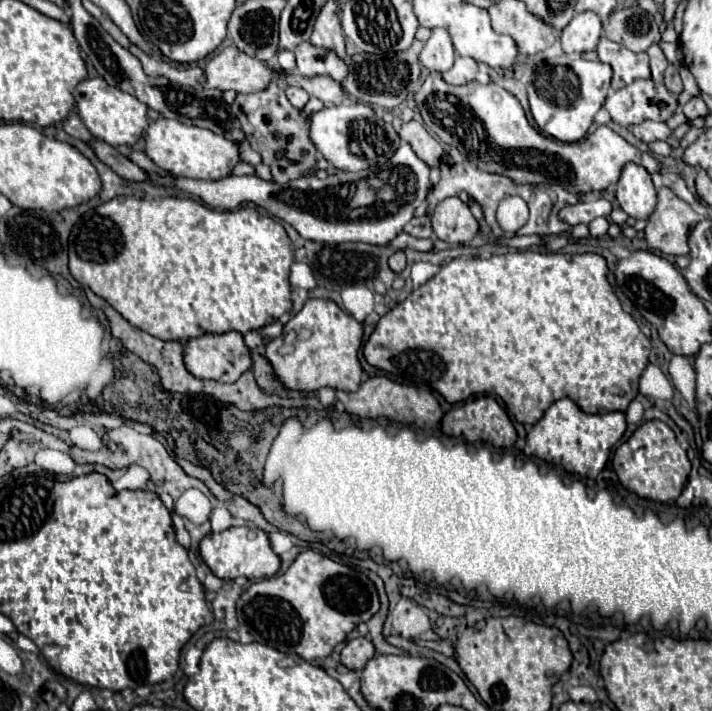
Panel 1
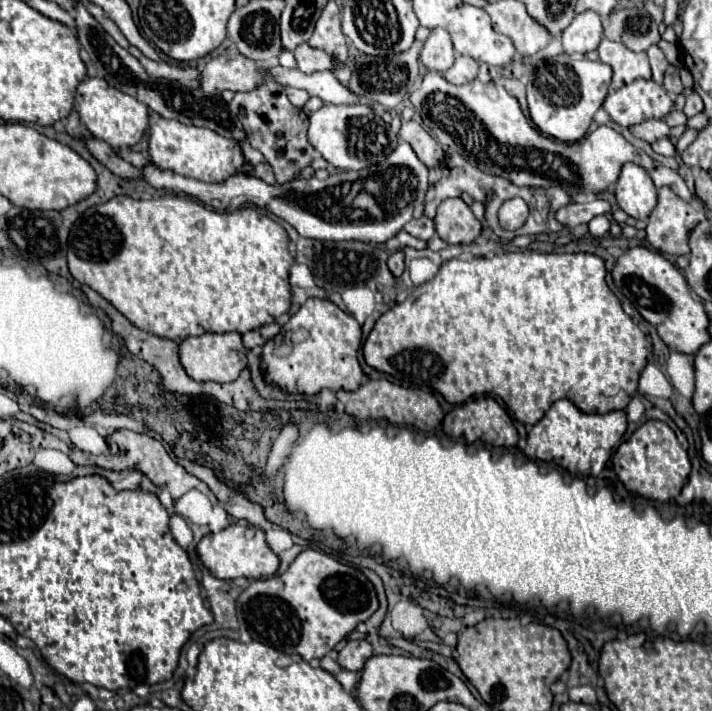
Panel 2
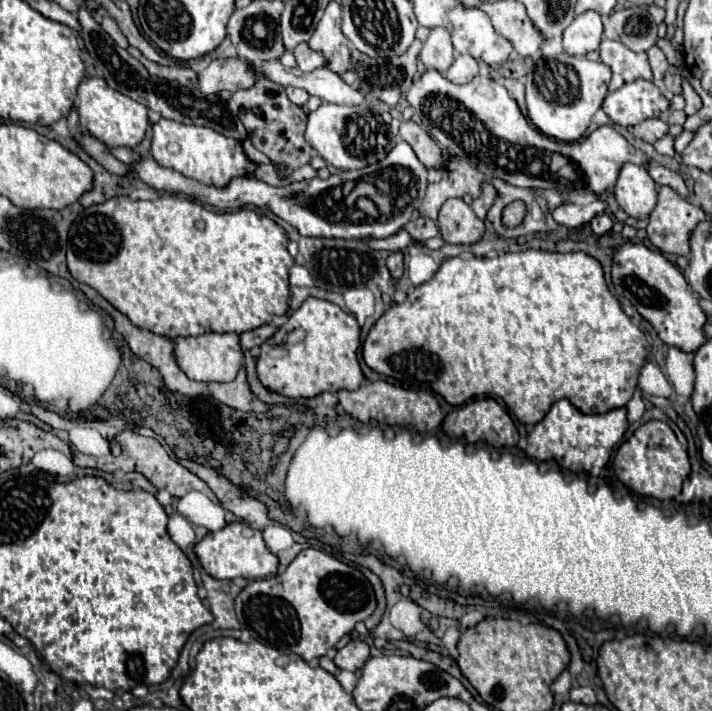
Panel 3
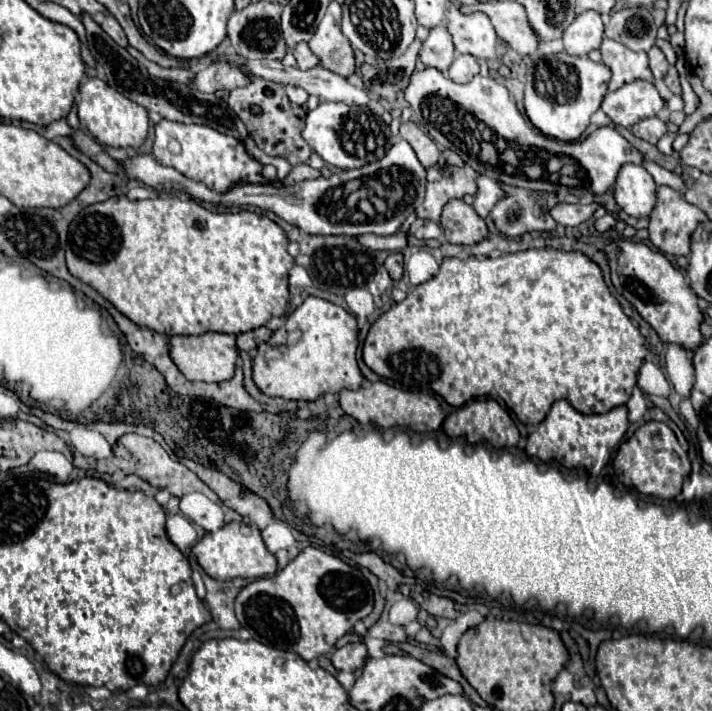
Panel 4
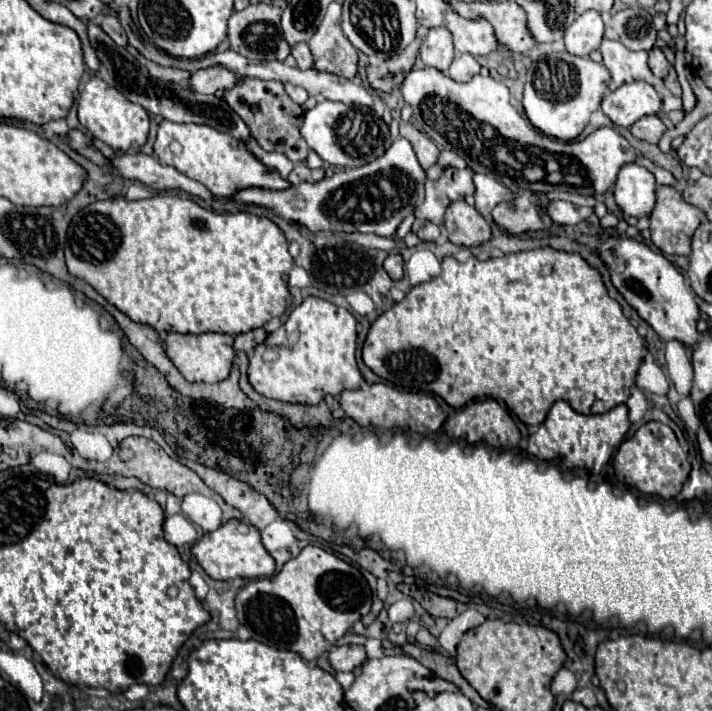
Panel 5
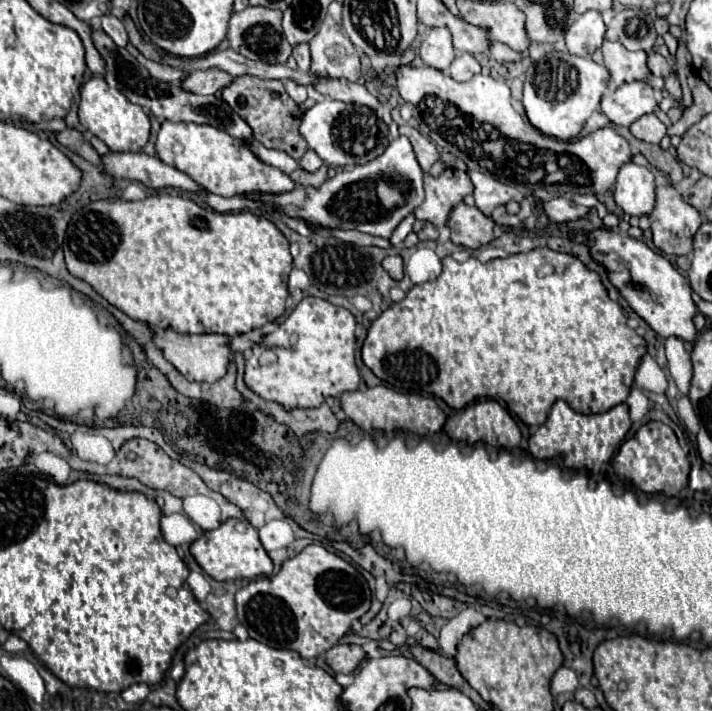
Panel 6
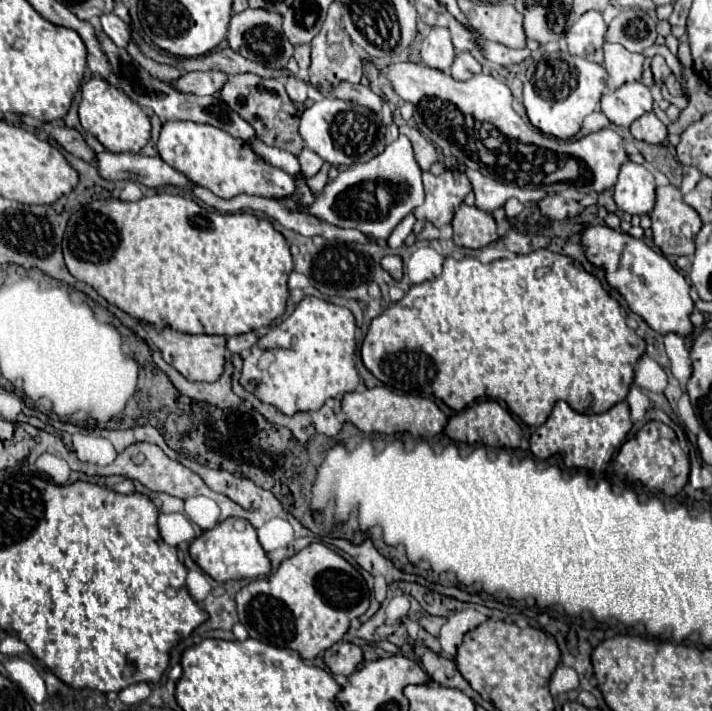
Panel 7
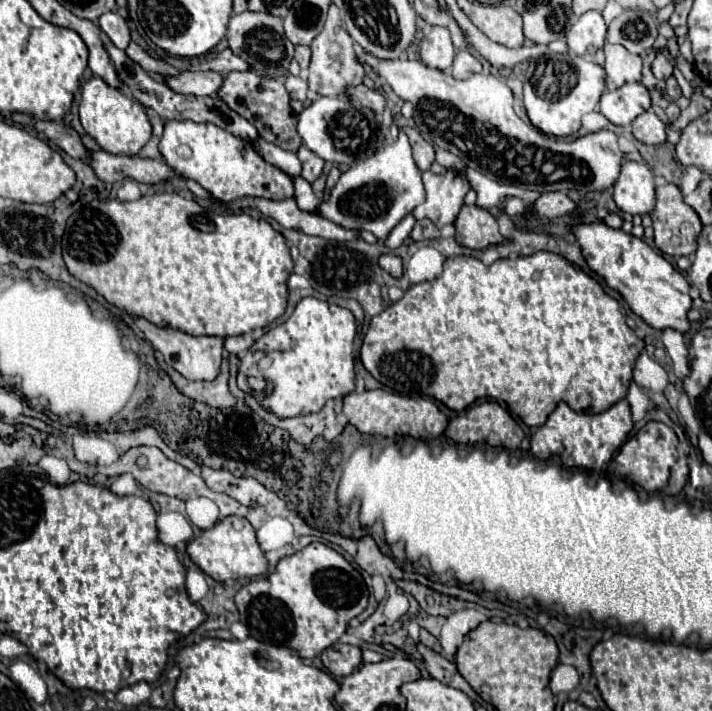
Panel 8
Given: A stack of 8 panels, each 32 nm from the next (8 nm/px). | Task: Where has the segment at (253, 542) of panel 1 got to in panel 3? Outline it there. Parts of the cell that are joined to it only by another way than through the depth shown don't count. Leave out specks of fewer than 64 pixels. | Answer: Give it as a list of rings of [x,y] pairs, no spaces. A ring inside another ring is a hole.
[[[234,522],[218,532],[208,532],[196,544],[194,552],[210,576],[214,576],[218,580],[232,580],[238,576],[248,578],[248,580],[258,580],[258,578],[268,578],[268,576],[276,574],[278,558],[268,550],[268,546],[262,538],[262,530],[248,528],[248,534],[244,530],[246,530],[246,526],[242,522]]]

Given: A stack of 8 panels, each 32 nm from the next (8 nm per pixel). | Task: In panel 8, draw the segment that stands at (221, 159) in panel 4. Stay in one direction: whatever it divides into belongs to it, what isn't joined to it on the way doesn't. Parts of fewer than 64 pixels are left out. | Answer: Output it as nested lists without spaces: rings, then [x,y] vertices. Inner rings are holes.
[[[190,120],[166,122],[158,148],[170,168],[186,178],[192,178],[222,202],[242,196],[260,196],[270,200],[286,200],[294,196],[294,182],[288,174],[268,164],[254,150],[252,142],[240,140],[214,124],[196,124]]]

